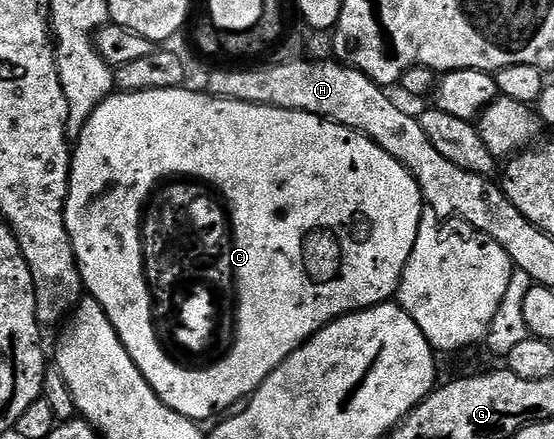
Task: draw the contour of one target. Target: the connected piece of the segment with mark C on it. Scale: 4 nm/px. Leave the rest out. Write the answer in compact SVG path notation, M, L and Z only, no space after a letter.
M180 86L172 89L156 89L155 91L112 93L95 109L92 117L88 117L80 137L73 144L70 156L70 188L66 198L66 228L68 229L68 237L72 241L72 249L78 262L85 294L96 300L104 309L104 313L108 313L108 321L112 321L124 349L128 349L128 353L132 357L136 369L140 369L144 381L148 381L148 385L152 385L152 389L158 394L160 401L164 401L164 405L168 405L184 417L203 421L202 419L212 418L217 411L227 410L226 412L229 412L231 410L229 407L233 403L239 402L238 404L241 404L243 400L253 395L258 386L292 352L297 351L302 344L307 343L316 332L324 329L332 321L336 321L342 315L350 315L353 311L363 311L381 303L391 302L397 296L398 286L404 273L404 265L408 265L408 257L412 257L412 245L416 245L416 233L420 229L424 204L420 189L408 173L408 169L404 169L404 165L400 165L400 161L396 161L396 157L384 153L384 149L380 149L380 145L376 145L368 136L360 134L359 131L353 131L350 127L334 123L330 119L322 119L312 113L289 111L283 107L265 107L262 103L220 99L209 93L201 95L198 91L186 90L185 86Z

